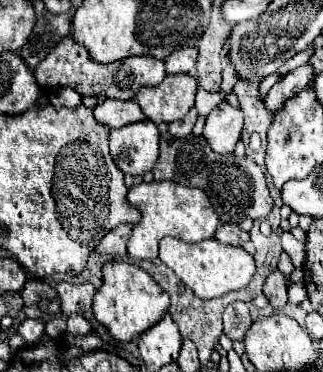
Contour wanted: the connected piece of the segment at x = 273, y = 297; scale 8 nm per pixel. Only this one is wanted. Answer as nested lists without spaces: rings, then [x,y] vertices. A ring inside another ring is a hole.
[[[278,269],[268,275],[264,283],[264,295],[268,297],[268,303],[276,309],[282,309],[288,303],[288,287],[286,287],[284,275]]]

